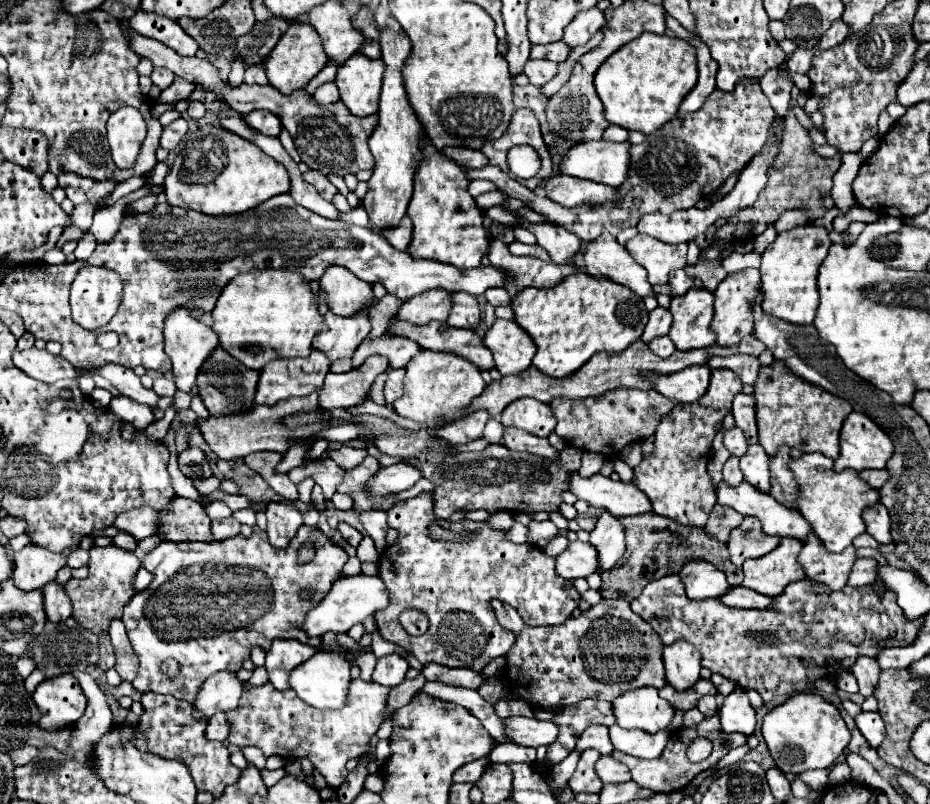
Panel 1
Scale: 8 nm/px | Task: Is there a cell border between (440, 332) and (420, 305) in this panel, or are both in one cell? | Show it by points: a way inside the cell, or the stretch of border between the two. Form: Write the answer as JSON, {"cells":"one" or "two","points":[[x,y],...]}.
{"cells":"two","points":[[394,320],[398,322],[409,323],[412,327],[424,327],[425,324],[432,323],[433,320],[439,322],[446,322]]}

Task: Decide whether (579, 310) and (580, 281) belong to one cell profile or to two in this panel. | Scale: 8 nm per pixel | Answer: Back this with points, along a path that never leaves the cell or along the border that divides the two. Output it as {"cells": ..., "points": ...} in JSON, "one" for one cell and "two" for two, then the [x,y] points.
{"cells":"one","points":[[577,307]]}

